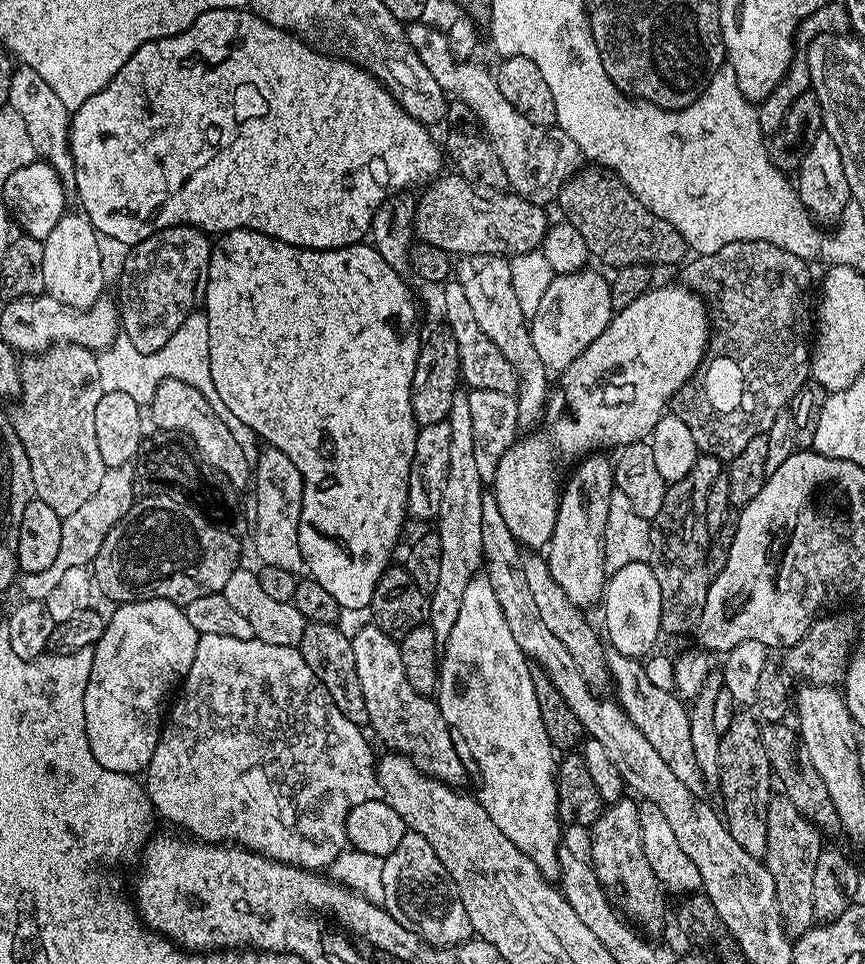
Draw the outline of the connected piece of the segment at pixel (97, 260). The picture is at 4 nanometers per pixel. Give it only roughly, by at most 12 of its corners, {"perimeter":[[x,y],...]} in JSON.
{"perimeter":[[66,214],[45,238],[44,292],[72,308],[105,295],[98,233]]}

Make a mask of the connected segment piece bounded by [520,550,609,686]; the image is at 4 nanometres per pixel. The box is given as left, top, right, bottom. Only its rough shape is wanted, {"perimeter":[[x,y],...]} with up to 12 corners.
{"perimeter":[[521,555],[542,622],[590,686],[607,681],[605,645],[550,574]]}

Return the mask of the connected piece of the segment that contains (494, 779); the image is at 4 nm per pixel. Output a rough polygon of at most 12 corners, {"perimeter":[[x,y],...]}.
{"perimeter":[[473,576],[434,699],[494,826],[550,882],[558,756]]}

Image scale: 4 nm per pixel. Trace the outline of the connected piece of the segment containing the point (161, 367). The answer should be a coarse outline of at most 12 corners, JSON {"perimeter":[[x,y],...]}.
{"perimeter":[[200,310],[140,374],[128,335],[97,353],[104,392],[149,405],[163,379],[198,389],[250,466],[260,440],[217,397],[208,317]]}

